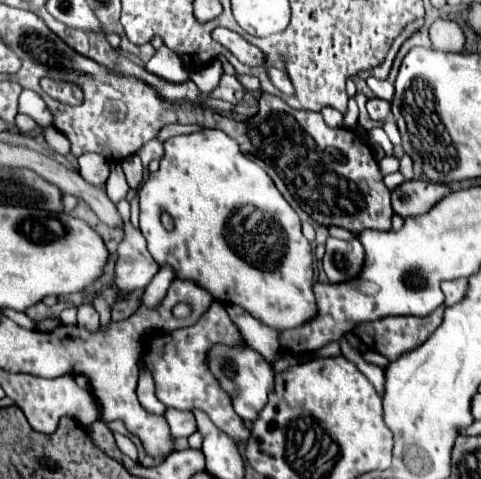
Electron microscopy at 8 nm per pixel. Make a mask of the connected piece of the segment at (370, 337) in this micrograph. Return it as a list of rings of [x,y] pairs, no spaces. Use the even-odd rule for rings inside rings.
[[[444,306],[436,308],[430,316],[424,318],[386,316],[382,320],[360,322],[354,326],[352,332],[388,360],[396,360],[402,354],[422,346],[430,338],[430,334],[442,324],[442,318]]]

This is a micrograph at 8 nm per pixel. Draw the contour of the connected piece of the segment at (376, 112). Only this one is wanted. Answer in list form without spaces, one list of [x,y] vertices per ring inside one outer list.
[[[370,98],[366,108],[368,108],[368,114],[370,114],[372,120],[384,122],[388,118],[388,114],[390,114],[390,102],[380,100],[380,98]]]

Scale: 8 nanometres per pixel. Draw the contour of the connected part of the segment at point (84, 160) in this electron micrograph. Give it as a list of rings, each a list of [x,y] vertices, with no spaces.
[[[82,154],[78,158],[78,164],[80,164],[80,174],[84,176],[84,180],[94,186],[102,186],[110,176],[110,164],[100,154]]]

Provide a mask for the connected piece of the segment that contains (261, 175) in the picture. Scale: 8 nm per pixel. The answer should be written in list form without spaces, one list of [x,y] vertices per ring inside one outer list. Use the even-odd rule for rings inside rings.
[[[204,130],[204,132],[194,132],[194,134],[186,134],[186,136],[174,136],[170,140],[164,142],[166,154],[160,160],[160,170],[150,174],[148,180],[142,184],[140,188],[140,232],[144,234],[146,242],[148,242],[148,250],[152,254],[152,258],[158,262],[158,266],[170,266],[174,270],[174,276],[180,280],[192,280],[196,282],[200,288],[204,288],[206,292],[210,292],[218,302],[222,304],[236,304],[240,308],[244,308],[246,312],[250,312],[256,320],[260,320],[262,324],[282,332],[282,330],[290,330],[290,328],[298,328],[310,320],[316,318],[318,314],[318,304],[314,298],[314,260],[312,260],[312,248],[310,242],[304,238],[302,230],[300,230],[300,218],[298,214],[292,210],[292,206],[284,200],[284,196],[278,192],[278,188],[274,186],[274,182],[270,180],[270,176],[250,158],[246,158],[236,140],[232,140],[230,136],[226,136],[222,130]],[[168,212],[174,218],[174,230],[166,230],[160,222],[160,214]]]

